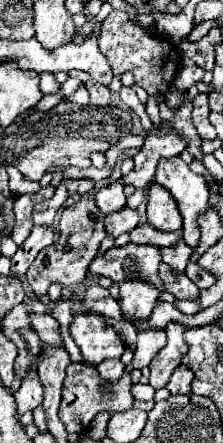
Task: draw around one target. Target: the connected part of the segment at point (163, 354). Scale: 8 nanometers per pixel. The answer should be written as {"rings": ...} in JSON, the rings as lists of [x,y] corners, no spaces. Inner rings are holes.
{"rings":[[[170,322],[166,326],[166,330],[168,330],[168,344],[150,362],[150,378],[148,378],[148,382],[156,390],[166,386],[170,374],[174,372],[174,368],[180,364],[184,352],[188,350],[188,346],[184,344],[184,326],[182,324]]]}

